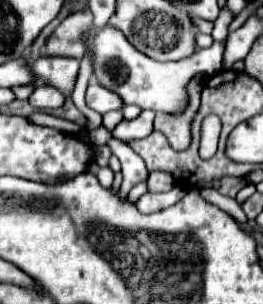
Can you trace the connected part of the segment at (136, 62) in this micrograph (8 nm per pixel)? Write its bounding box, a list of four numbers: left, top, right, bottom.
[86,24,226,112]

